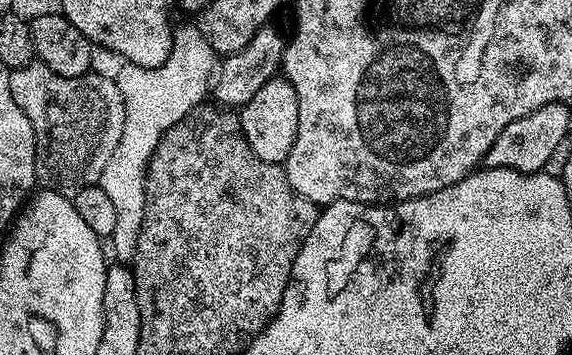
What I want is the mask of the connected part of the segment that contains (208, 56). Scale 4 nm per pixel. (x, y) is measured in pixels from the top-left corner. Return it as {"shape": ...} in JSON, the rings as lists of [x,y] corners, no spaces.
{"shape":[[[178,24],[173,31],[171,55],[167,55],[167,59],[159,67],[148,69],[128,63],[120,67],[122,69],[115,73],[115,80],[125,104],[123,139],[119,139],[119,147],[115,147],[115,155],[111,155],[107,167],[103,167],[99,184],[103,191],[107,191],[111,203],[115,203],[112,256],[114,253],[118,262],[129,263],[137,254],[143,227],[145,172],[149,170],[151,155],[159,147],[163,135],[171,127],[182,124],[202,104],[200,101],[210,96],[219,68],[219,55],[211,47],[211,43],[203,39],[196,24]]]}

